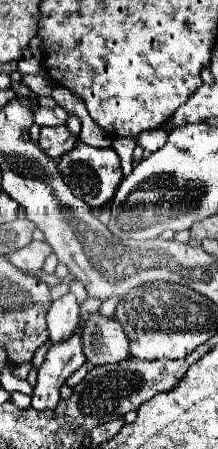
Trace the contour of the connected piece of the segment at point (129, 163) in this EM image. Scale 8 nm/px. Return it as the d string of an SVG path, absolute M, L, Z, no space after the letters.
M115 139L113 141L113 149L121 157L123 173L131 173L131 169L133 169L133 149L135 149L135 145L137 145L135 139Z

